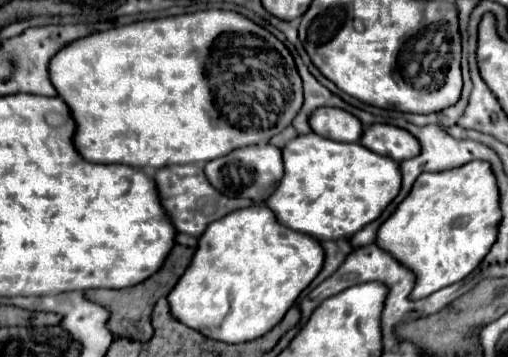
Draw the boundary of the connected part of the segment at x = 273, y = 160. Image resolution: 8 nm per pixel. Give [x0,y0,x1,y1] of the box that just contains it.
[205,144,283,204]

